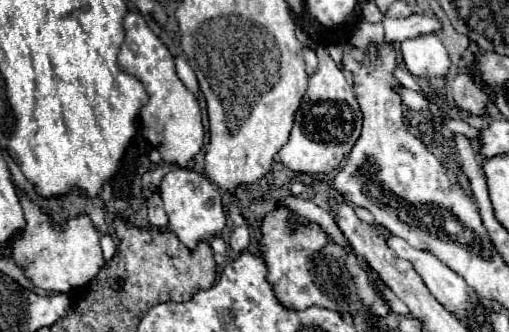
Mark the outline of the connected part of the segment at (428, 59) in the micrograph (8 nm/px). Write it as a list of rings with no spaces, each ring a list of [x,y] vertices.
[[[435,33],[419,35],[417,39],[407,39],[401,43],[401,55],[411,75],[415,77],[433,77],[445,75],[451,67],[447,49]]]

